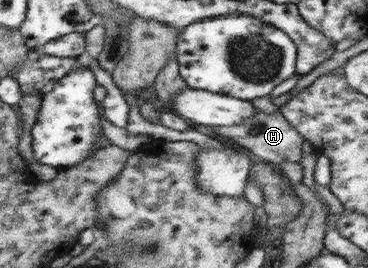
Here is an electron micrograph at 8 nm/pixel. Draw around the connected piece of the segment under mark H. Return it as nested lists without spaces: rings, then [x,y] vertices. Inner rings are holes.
[[[256,110],[248,120],[230,126],[214,128],[218,138],[246,150],[255,160],[280,164],[281,162],[302,162],[302,144],[306,138],[291,124],[281,111],[267,114]]]

